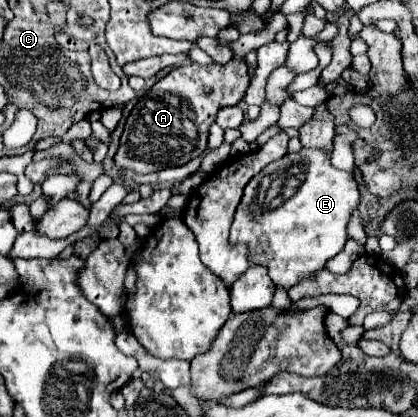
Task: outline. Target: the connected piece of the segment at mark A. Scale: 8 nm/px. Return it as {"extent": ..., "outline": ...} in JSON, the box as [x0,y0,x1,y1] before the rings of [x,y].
{"extent":[115,57,249,173],"outline":[[[233,57],[225,65],[181,65],[157,81],[131,109],[121,135],[115,163],[135,173],[155,173],[167,167],[181,167],[199,157],[207,147],[209,127],[221,107],[237,105],[249,87],[247,65]]]}

